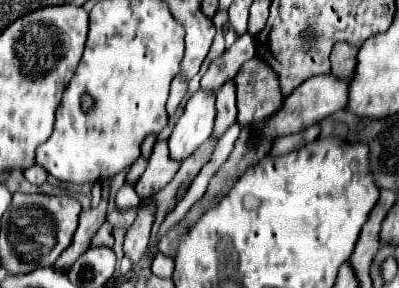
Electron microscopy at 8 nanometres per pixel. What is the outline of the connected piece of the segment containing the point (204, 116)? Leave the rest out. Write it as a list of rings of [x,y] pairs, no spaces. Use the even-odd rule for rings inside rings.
[[[203,90],[195,92],[179,122],[175,124],[173,134],[169,136],[169,152],[173,160],[189,158],[213,132],[215,120],[215,94]]]

